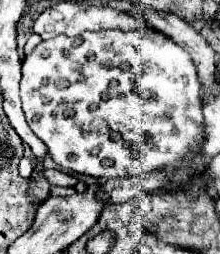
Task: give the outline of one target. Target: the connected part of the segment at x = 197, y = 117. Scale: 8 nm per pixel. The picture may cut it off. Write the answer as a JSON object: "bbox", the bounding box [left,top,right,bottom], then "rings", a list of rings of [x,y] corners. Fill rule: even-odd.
{"bbox":[21,28,203,184],"rings":[[[155,28],[129,32],[99,30],[83,32],[75,38],[61,34],[43,40],[23,60],[21,102],[27,124],[61,168],[95,178],[135,176],[163,168],[171,174],[173,182],[189,184],[193,178],[203,180],[203,170],[185,162],[193,154],[191,148],[197,148],[203,140],[201,82],[197,80],[191,56]]]}

